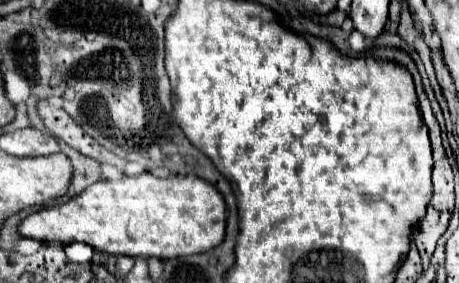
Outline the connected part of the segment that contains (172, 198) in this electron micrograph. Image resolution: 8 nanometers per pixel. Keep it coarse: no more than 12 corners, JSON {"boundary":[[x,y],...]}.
{"boundary":[[197,176],[99,180],[19,234],[131,258],[217,246],[223,196]]}

